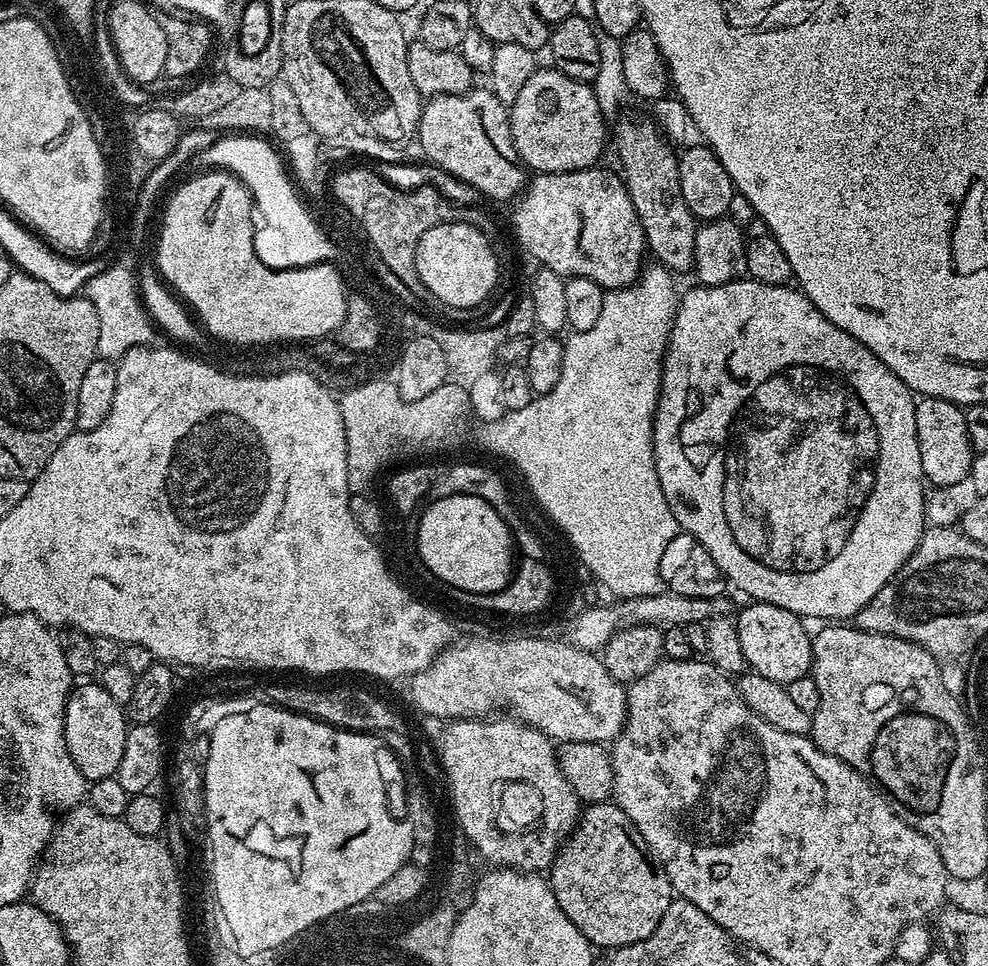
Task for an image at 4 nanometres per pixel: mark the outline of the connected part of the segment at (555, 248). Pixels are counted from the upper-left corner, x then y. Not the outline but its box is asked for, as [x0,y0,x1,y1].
[512,167,646,290]

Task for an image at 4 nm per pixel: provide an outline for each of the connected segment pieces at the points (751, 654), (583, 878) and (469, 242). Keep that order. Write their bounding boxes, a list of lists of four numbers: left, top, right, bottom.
[[734,602,812,685],[546,802,674,950],[416,222,498,308]]

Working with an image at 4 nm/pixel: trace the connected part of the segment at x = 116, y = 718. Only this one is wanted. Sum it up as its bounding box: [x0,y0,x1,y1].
[64,682,130,781]

